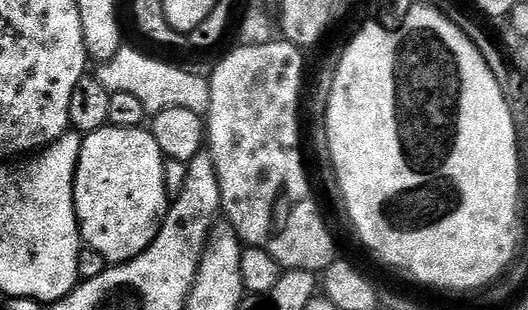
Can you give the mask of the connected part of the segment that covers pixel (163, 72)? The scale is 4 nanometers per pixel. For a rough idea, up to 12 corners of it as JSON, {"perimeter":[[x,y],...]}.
{"perimeter":[[121,47],[99,65],[107,92],[149,114],[207,113],[205,77]]}

